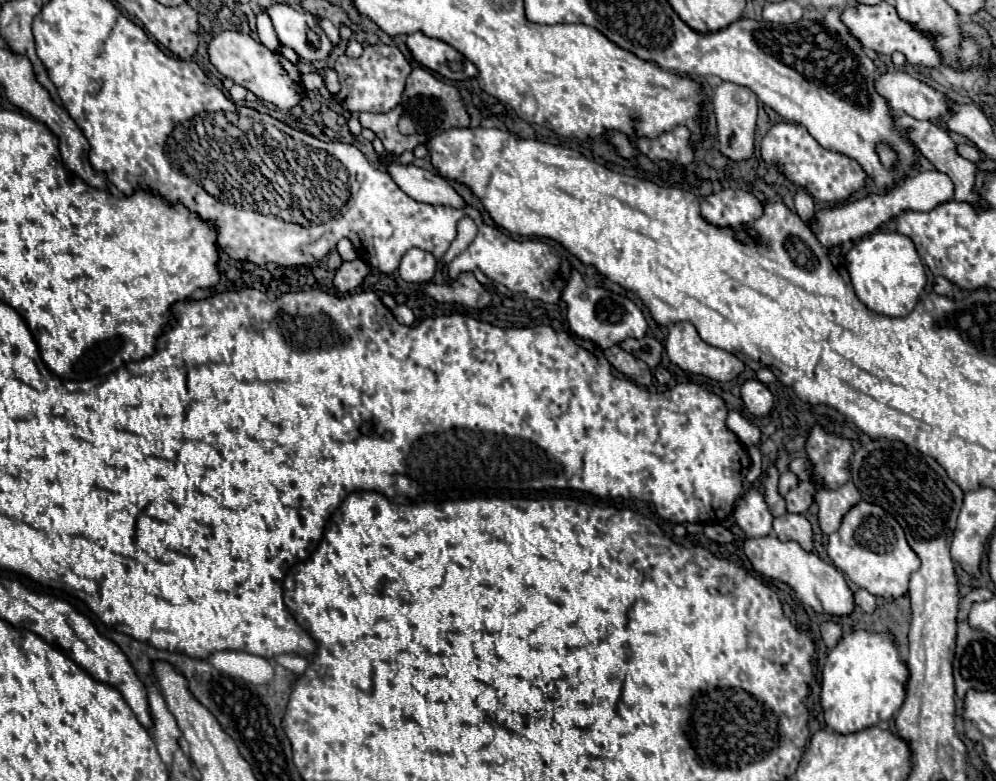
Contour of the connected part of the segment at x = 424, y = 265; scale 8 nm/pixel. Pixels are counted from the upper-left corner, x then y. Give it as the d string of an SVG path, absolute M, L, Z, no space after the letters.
M410 249L402 255L398 273L408 283L430 281L436 273L436 259L432 253L426 253L422 249Z

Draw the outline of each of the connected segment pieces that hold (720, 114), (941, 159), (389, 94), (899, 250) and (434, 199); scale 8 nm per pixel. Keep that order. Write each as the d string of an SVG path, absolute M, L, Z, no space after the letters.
M722 81L712 95L714 113L718 121L718 149L730 161L742 161L752 157L754 151L754 129L756 129L756 111L758 111L758 97L742 85Z
M900 115L896 119L896 125L910 133L910 137L912 137L914 145L918 147L918 151L936 167L936 171L946 173L952 179L952 183L954 183L954 199L956 201L970 201L970 197L974 197L974 173L976 173L976 167L970 165L970 161L958 157L958 153L954 153L954 141L950 139L950 135L946 131L938 129L930 121L918 121L918 119L908 117L908 115Z
M368 45L358 59L340 55L334 61L334 71L338 73L338 81L340 81L340 91L336 95L330 95L330 99L332 103L338 103L342 109L350 113L390 111L402 99L404 83L406 77L410 75L410 69L412 69L410 63L396 45Z
M876 231L858 239L846 253L846 265L858 299L866 307L888 317L904 317L910 313L926 285L926 269L912 239L896 231Z
M390 163L388 173L390 177L394 177L396 185L414 201L430 205L448 205L456 209L466 207L464 197L446 179L432 171L424 171L414 165Z

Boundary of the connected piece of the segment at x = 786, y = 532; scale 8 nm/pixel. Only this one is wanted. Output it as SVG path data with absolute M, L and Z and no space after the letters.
M786 513L774 519L774 533L780 541L796 541L804 551L812 551L812 527L804 515Z

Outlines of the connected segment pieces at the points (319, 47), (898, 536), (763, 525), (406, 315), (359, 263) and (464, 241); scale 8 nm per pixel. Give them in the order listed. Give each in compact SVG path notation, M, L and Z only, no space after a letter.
M278 3L270 5L266 13L274 23L280 43L292 47L298 57L306 61L320 61L326 59L334 49L334 43L324 33L320 33L320 27L308 11Z
M860 501L846 513L842 521L842 533L838 529L830 535L828 557L832 559L834 567L842 571L856 587L866 589L876 597L882 595L884 599L906 595L910 573L918 569L918 555L908 547L898 521L882 507L870 505L866 501Z
M750 489L748 493L744 493L744 497L738 499L734 521L748 539L766 537L772 533L772 515L758 489Z
M400 304L394 311L394 317L398 319L398 323L411 326L415 322L415 315L407 304Z
M354 259L350 263L342 263L334 273L334 287L340 293L354 291L364 281L368 271L370 271L370 265L366 265L366 261L362 261L362 259Z
M465 216L458 222L457 237L451 243L448 253L442 257L442 265L448 265L456 255L466 250L466 247L472 243L474 235L476 235L476 224L470 217Z

